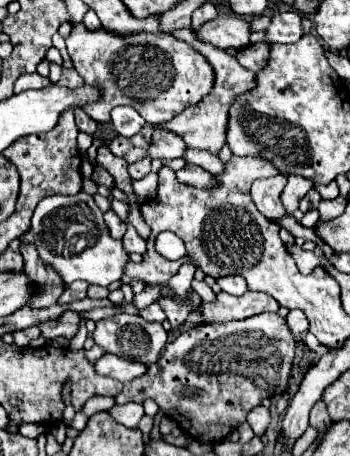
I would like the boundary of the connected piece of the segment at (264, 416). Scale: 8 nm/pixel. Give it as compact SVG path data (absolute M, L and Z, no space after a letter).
M256 406L256 408L248 414L248 424L252 426L252 430L254 430L256 436L262 436L262 434L268 430L268 426L270 426L270 412L268 412L268 408Z

